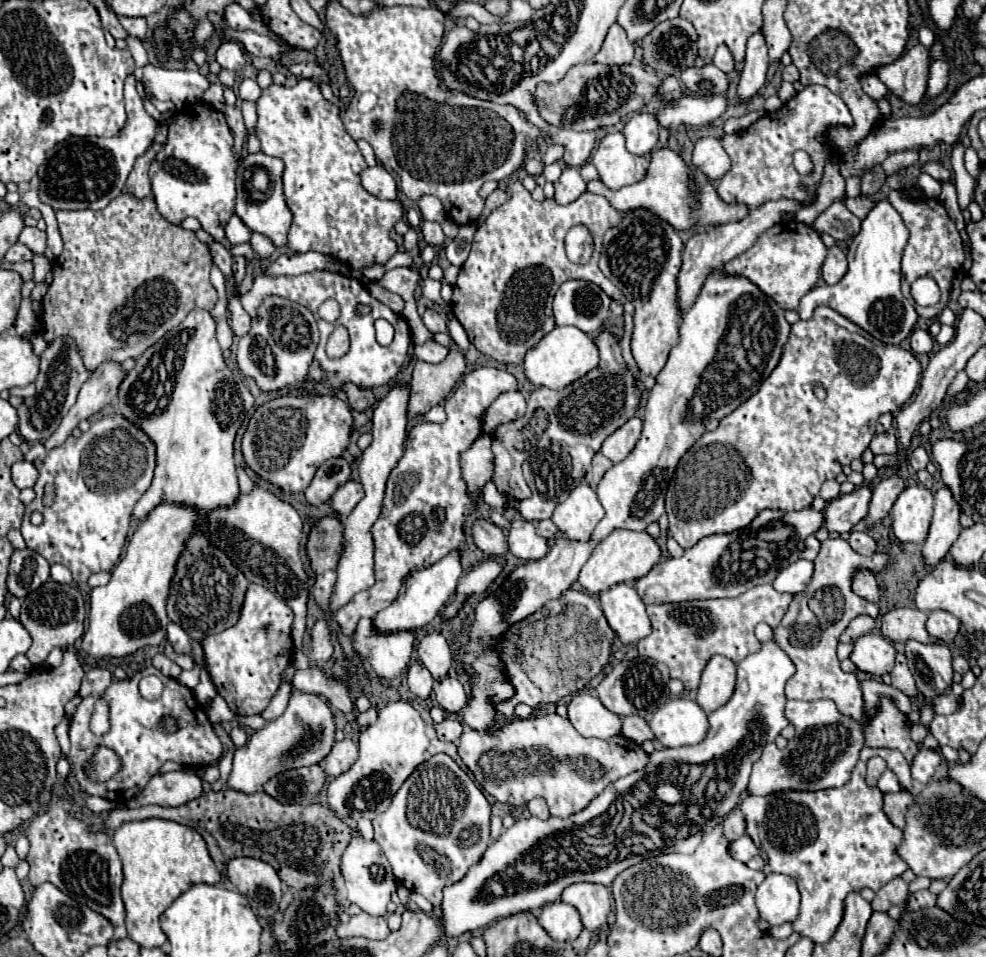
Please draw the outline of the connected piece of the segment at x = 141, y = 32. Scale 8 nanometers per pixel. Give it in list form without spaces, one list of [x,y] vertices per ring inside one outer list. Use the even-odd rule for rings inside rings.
[[[119,17],[119,23],[123,25],[123,29],[131,35],[131,37],[135,37],[135,39],[145,39],[147,37],[147,33],[149,33],[149,29],[147,29],[147,21],[143,19],[143,17],[137,17],[137,19],[129,19],[129,17]]]

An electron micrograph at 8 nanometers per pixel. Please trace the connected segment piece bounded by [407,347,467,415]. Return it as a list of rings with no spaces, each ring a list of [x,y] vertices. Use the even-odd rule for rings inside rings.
[[[449,347],[447,357],[435,365],[417,361],[409,383],[409,413],[423,415],[433,405],[445,401],[457,381],[465,375],[465,369],[465,353],[459,347]]]

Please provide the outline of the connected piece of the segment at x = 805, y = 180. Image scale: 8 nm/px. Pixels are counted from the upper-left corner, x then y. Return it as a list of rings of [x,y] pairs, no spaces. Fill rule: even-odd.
[[[821,85],[805,87],[793,99],[789,99],[783,109],[765,113],[765,117],[755,121],[751,127],[735,135],[725,135],[721,139],[725,151],[731,157],[731,169],[721,179],[717,193],[727,203],[745,203],[749,209],[781,197],[807,205],[815,197],[817,183],[827,161],[831,159],[831,155],[835,155],[833,145],[827,139],[827,129],[841,125],[853,127],[853,117],[843,99]],[[799,149],[807,151],[813,159],[815,169],[811,175],[799,175],[793,167],[793,153]]]

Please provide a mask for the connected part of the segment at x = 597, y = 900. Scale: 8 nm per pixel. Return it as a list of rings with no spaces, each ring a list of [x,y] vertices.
[[[575,883],[563,891],[561,899],[579,911],[583,927],[591,933],[605,925],[611,911],[611,889],[605,885]]]

